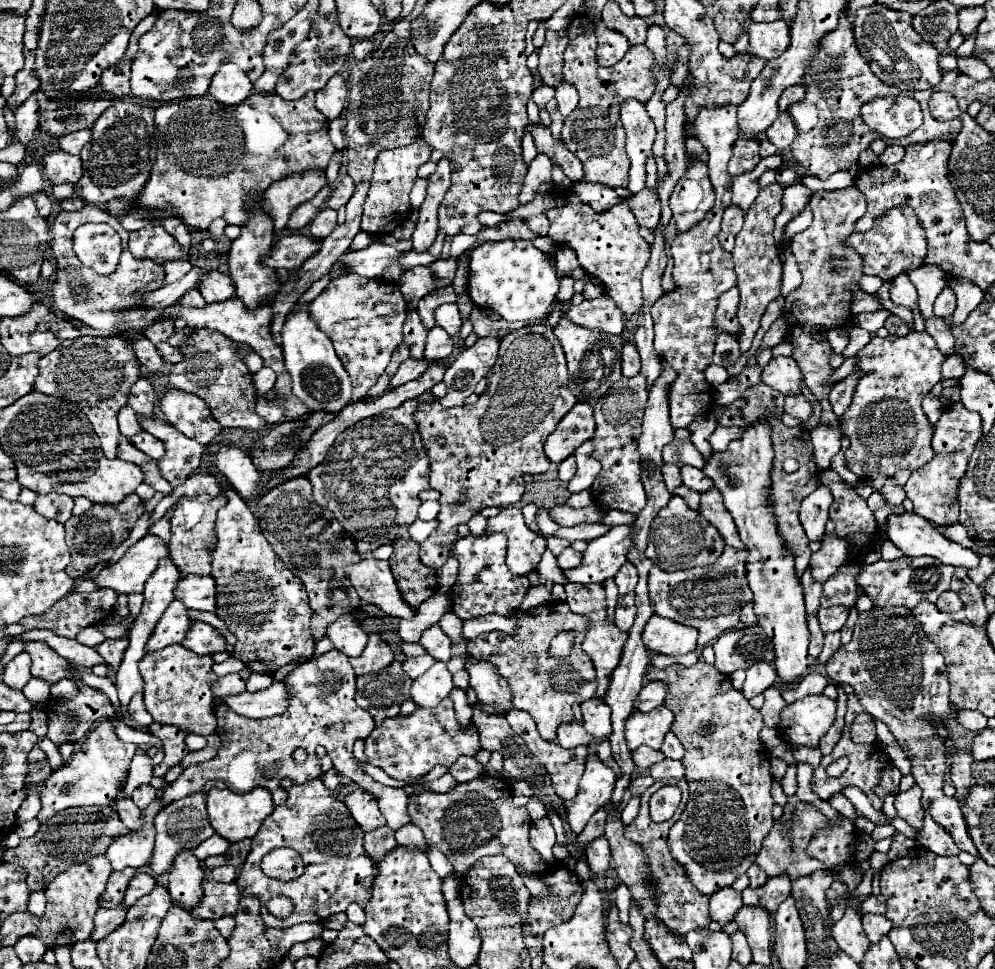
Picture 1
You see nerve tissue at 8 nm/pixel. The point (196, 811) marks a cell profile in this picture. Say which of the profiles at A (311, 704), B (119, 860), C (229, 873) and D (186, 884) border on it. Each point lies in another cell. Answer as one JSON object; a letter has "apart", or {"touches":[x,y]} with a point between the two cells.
{"A":{"touches":[183,797]},"B":{"touches":[154,841]},"C":"apart","D":{"touches":[176,856]}}

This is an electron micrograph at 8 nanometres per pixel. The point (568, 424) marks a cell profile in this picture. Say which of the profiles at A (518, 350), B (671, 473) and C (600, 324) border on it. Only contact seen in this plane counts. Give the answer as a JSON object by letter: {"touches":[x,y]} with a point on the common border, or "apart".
{"A":{"touches":[553,431]},"B":"apart","C":"apart"}

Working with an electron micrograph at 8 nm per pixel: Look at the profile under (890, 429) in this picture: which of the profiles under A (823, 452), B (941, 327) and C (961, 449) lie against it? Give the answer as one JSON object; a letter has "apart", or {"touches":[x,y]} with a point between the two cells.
{"A":{"touches":[841,427]},"B":{"touches":[935,342]},"C":{"touches":[931,448]}}

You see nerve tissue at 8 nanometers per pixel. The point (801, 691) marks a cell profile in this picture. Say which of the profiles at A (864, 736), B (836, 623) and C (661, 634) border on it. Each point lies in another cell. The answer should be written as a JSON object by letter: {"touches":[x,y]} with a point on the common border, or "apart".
{"A":"apart","B":"apart","C":"apart"}

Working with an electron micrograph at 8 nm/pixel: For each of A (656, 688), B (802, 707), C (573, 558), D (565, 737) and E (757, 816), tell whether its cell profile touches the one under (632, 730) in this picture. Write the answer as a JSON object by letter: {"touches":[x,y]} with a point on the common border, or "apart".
{"A":{"touches":[650,710]},"B":"apart","C":"apart","D":"apart","E":{"touches":[671,712]}}

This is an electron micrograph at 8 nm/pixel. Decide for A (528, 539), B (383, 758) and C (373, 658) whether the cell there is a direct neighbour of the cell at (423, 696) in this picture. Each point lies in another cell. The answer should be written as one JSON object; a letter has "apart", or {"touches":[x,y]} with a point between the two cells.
{"A":"apart","B":{"touches":[434,706]},"C":"apart"}

